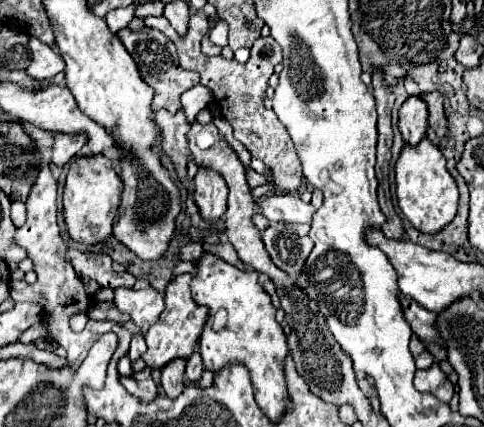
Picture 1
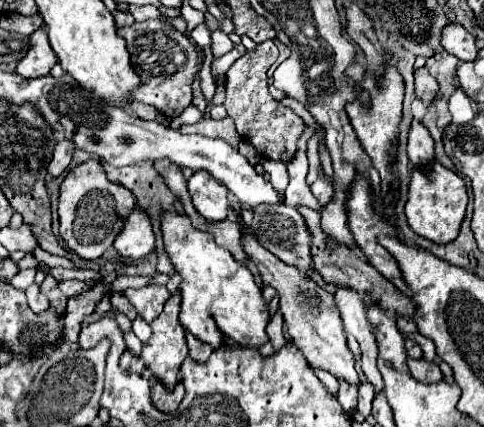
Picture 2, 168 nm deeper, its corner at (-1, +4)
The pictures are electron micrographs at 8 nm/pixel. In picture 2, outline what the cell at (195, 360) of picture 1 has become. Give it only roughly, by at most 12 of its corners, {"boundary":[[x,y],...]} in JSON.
{"boundary":[[191,332],[185,334],[189,356],[203,362],[213,348],[197,340]]}

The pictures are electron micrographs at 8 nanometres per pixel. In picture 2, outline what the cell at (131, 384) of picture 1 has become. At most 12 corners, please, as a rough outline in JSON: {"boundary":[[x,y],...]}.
{"boundary":[[131,352],[123,354],[123,368],[141,374],[145,364]]}

